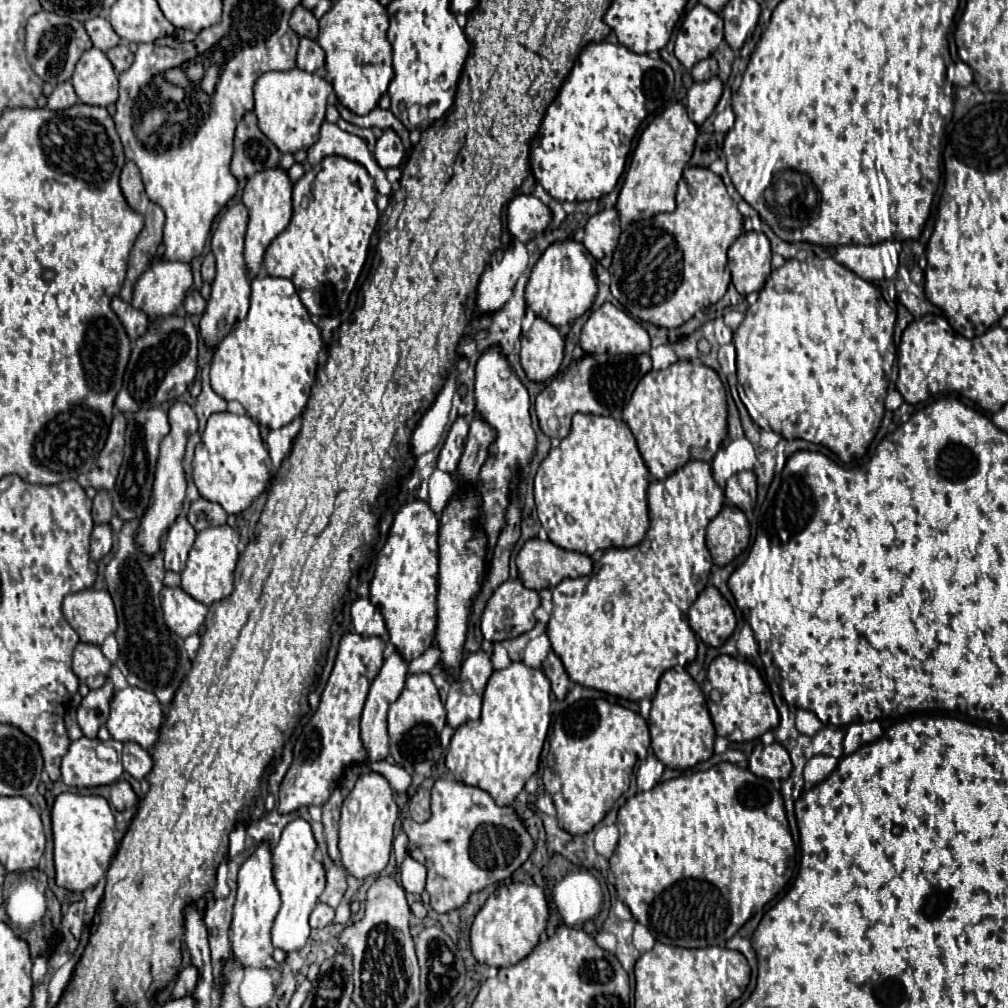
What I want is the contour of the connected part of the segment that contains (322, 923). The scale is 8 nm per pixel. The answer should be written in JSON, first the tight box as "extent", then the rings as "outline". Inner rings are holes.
{"extent":[309,904,335,928],"outline":[[[317,904],[315,910],[311,912],[309,922],[311,922],[311,928],[325,928],[325,926],[329,926],[333,922],[333,918],[335,918],[335,910],[331,906]]]}

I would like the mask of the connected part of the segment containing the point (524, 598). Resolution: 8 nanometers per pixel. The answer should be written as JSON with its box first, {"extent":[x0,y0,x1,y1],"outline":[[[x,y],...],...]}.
{"extent":[481,580,541,642],"outline":[[[507,580],[503,582],[493,596],[489,598],[481,616],[481,632],[487,642],[501,642],[509,638],[517,638],[529,632],[535,626],[535,610],[541,604],[541,596],[537,590],[525,588],[521,580]]]}

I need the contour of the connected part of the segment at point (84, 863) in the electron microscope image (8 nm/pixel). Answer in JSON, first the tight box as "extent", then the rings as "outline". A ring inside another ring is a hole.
{"extent":[53,792,115,892],"outline":[[[63,792],[55,798],[53,810],[53,860],[55,880],[71,892],[83,892],[95,886],[107,872],[115,842],[115,818],[103,796],[83,796],[77,792]]]}

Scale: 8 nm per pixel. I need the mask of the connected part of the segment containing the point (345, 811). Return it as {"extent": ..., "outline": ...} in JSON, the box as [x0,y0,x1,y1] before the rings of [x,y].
{"extent":[339,774,399,880],"outline":[[[363,774],[355,782],[355,788],[343,800],[341,820],[339,820],[339,852],[341,866],[347,874],[363,880],[377,876],[389,862],[389,852],[393,846],[393,826],[399,818],[399,808],[393,800],[393,790],[389,782],[377,774]]]}

